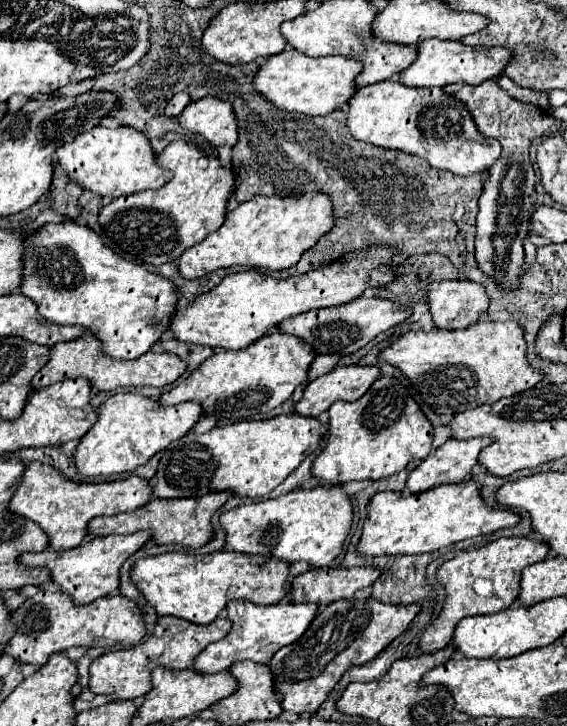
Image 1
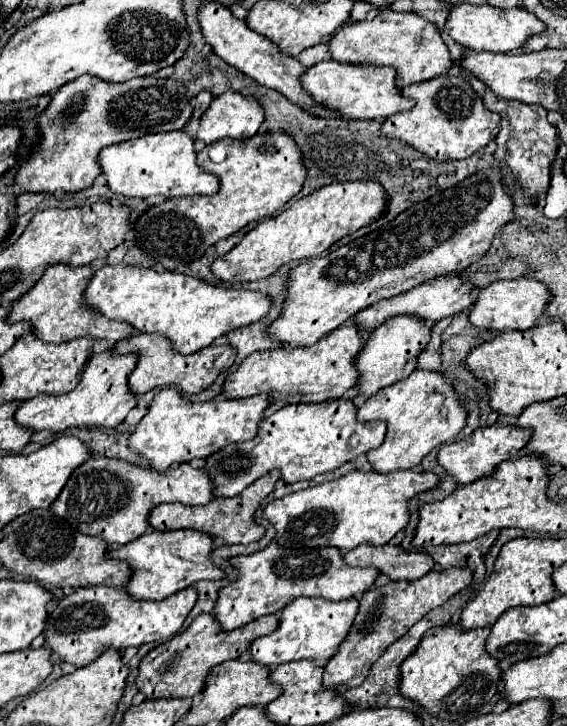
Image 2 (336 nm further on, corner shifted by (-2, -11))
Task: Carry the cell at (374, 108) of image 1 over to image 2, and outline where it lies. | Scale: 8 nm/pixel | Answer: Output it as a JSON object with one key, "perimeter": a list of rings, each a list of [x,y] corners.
{"perimeter":[[[442,75],[422,83],[404,87],[406,97],[416,99],[416,107],[392,115],[382,125],[384,135],[412,143],[424,155],[436,161],[456,161],[466,159],[478,149],[486,147],[494,135],[500,131],[500,115],[486,109],[482,97],[472,89],[464,75]]]}

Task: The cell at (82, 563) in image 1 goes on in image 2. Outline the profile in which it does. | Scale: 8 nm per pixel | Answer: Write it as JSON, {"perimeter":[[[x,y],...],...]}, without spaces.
{"perimeter":[[[196,529],[178,531],[152,531],[126,543],[120,549],[110,551],[110,559],[128,561],[132,577],[128,581],[128,593],[136,599],[166,599],[180,589],[186,589],[202,579],[222,579],[224,571],[210,559],[214,545],[212,535]]]}

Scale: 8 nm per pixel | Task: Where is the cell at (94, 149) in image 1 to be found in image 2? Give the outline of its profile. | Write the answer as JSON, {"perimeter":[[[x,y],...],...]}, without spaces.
{"perimeter":[[[184,131],[170,133],[154,133],[144,135],[140,139],[124,141],[120,145],[110,145],[100,151],[102,173],[108,179],[108,187],[124,197],[188,197],[188,195],[212,195],[220,189],[220,181],[216,175],[206,173],[196,163],[194,139]]]}

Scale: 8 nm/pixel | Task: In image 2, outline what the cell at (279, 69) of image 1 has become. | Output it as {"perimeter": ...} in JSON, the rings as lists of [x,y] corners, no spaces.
{"perimeter":[[[322,61],[310,67],[306,75],[302,75],[302,87],[318,103],[324,103],[334,113],[348,119],[382,119],[414,107],[414,99],[408,99],[398,91],[396,71],[392,67],[344,65],[338,61]]]}

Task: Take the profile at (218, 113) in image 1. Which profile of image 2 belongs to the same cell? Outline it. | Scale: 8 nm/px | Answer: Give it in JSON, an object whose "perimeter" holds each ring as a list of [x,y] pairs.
{"perimeter":[[[224,93],[214,97],[206,113],[200,117],[198,139],[206,145],[222,139],[248,139],[258,133],[264,121],[264,109],[256,99],[240,93]]]}

